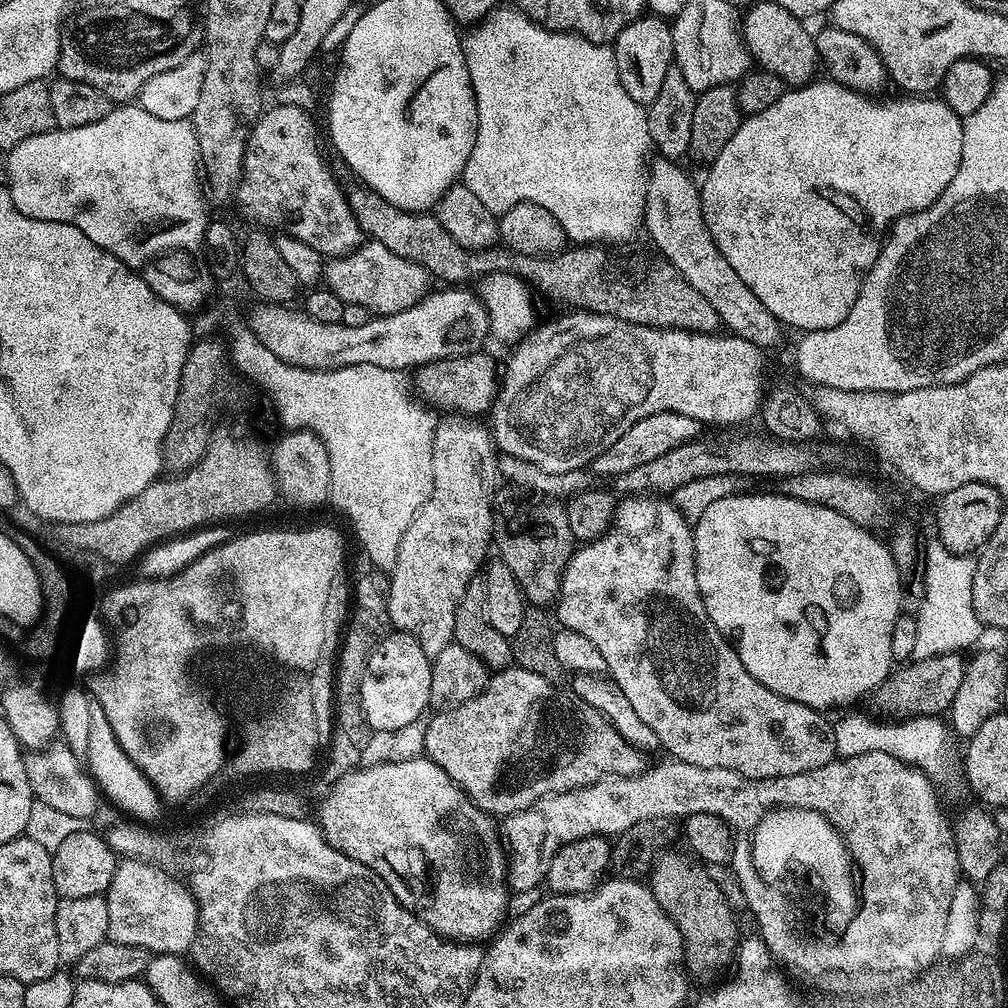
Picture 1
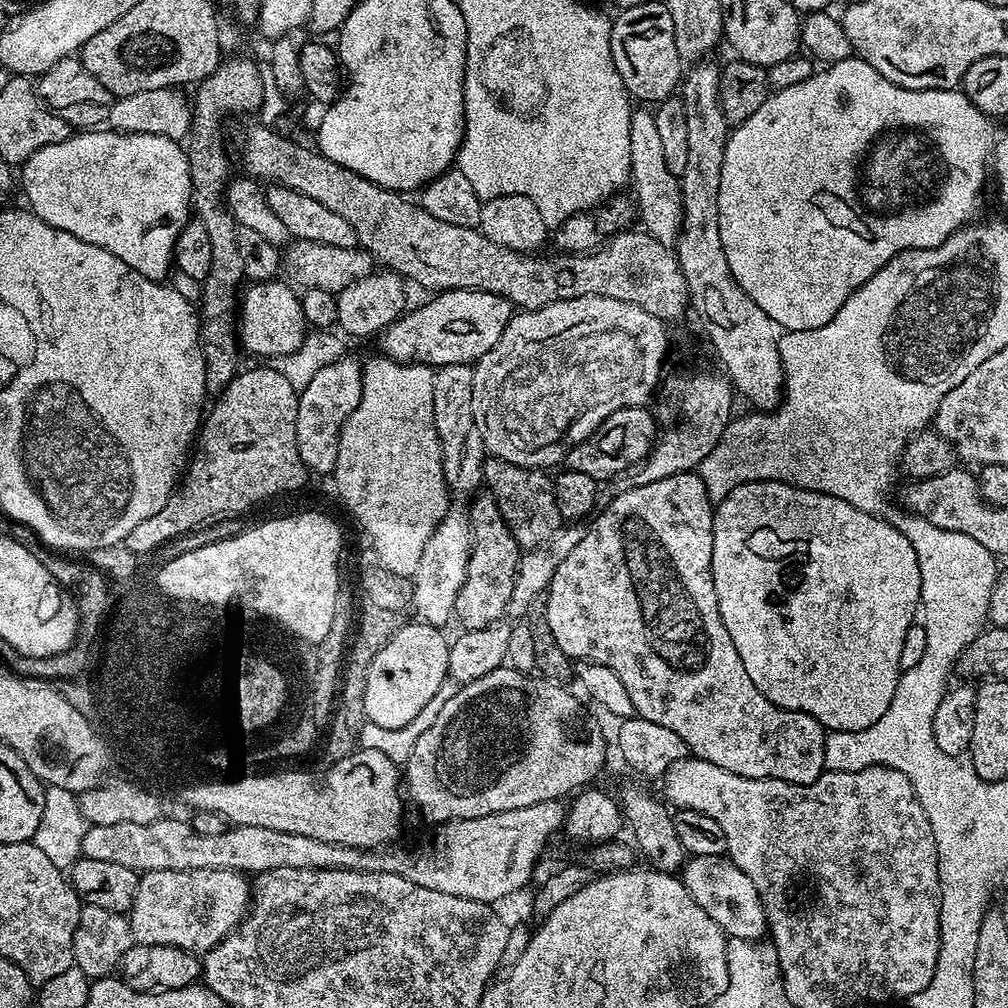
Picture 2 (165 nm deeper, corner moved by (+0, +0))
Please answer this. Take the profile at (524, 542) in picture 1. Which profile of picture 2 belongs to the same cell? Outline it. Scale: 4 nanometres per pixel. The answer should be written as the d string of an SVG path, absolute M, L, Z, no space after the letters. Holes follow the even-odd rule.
M488 456L484 462L483 483L492 491L491 499L500 512L504 527L515 538L521 549L527 550L544 544L562 526L558 506L554 502L552 480L547 471L523 468L497 456Z

